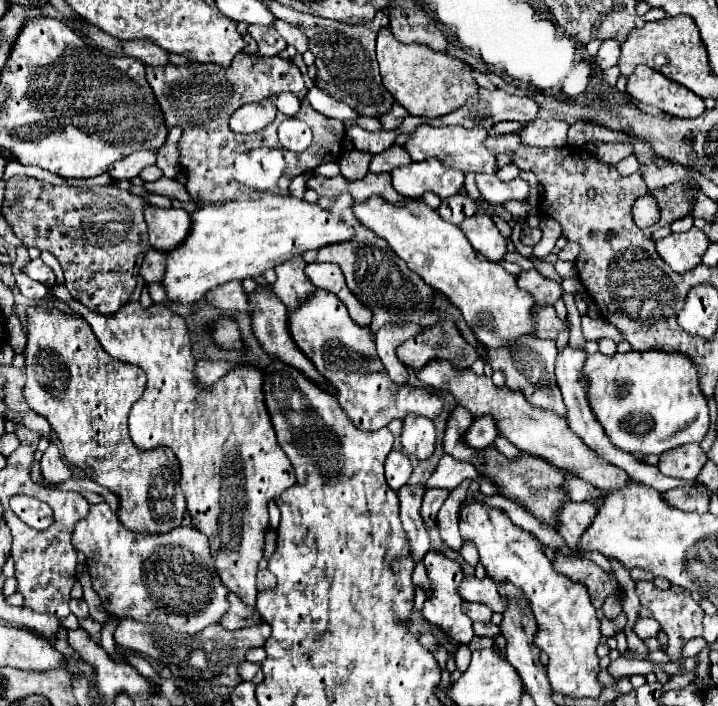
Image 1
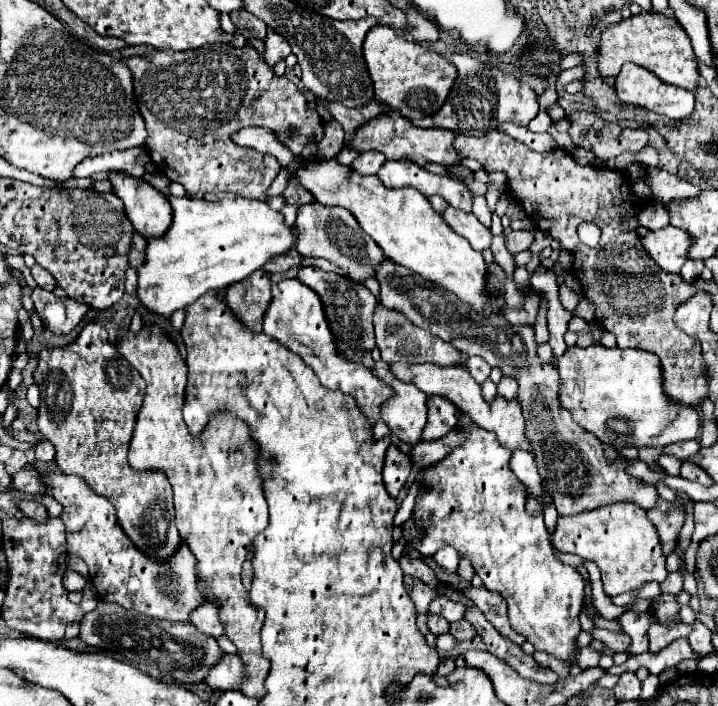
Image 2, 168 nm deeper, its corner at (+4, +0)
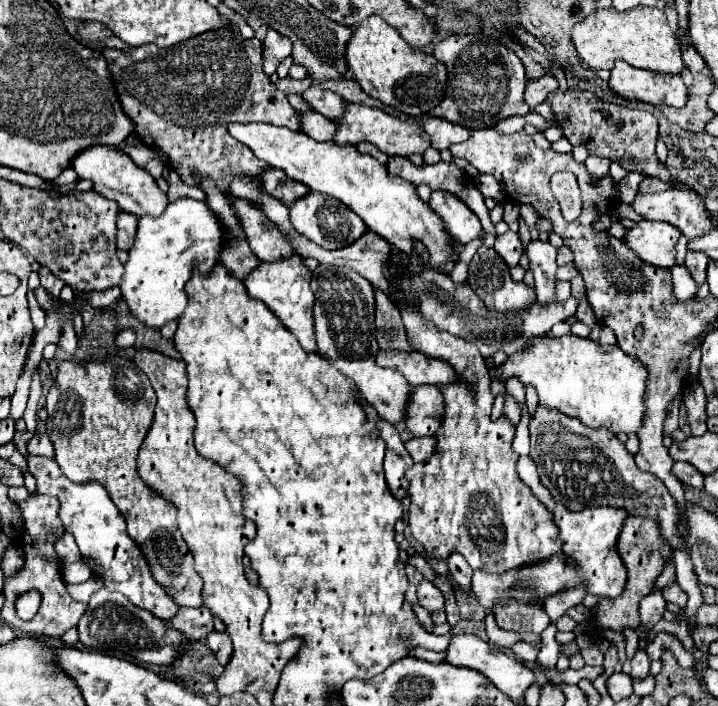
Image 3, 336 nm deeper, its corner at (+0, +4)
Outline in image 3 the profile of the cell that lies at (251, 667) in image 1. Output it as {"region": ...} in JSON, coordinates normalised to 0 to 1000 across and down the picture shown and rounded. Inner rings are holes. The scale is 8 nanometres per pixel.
{"region":[[[295,894],[295,899],[287,902],[287,911],[292,916],[292,922],[298,925],[298,931],[304,933],[306,942],[315,942],[323,933],[323,908],[315,897],[301,897]]]}

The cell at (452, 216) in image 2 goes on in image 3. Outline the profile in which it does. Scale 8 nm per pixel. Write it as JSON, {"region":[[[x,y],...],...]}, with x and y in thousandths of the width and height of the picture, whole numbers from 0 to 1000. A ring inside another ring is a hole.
{"region":[[[602,271],[596,290],[618,310],[627,333],[641,347],[649,347],[669,333],[671,319],[666,307],[635,276],[621,271]]]}

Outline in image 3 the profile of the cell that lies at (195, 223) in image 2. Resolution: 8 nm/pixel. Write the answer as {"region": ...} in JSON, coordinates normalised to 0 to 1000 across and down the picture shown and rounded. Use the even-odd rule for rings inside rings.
{"region":[[[251,279],[234,290],[228,305],[214,310],[198,307],[187,350],[178,358],[178,373],[173,375],[170,424],[206,463],[223,466],[228,458],[248,452],[256,441],[256,404],[265,398],[267,384],[279,381],[279,390],[292,392],[298,378],[309,373],[309,350],[315,341],[315,319],[287,285]]]}

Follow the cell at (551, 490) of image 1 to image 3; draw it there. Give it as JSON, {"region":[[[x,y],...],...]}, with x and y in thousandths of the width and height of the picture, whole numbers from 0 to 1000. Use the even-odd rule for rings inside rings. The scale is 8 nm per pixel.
{"region":[[[588,545],[577,548],[574,582],[568,582],[565,605],[577,619],[607,616],[618,593],[618,562],[610,548]]]}

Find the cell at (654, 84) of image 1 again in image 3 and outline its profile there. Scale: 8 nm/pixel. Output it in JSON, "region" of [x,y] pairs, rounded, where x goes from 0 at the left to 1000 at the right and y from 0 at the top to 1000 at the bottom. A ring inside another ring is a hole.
{"region":[[[861,86],[850,103],[850,126],[875,143],[930,149],[942,154],[958,146],[958,126],[947,106],[942,109],[886,98],[877,95],[872,86]]]}

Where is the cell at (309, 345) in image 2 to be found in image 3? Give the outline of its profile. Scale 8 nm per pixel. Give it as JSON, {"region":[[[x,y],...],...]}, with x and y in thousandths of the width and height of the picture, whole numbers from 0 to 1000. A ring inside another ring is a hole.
{"region":[[[412,361],[412,367],[396,367],[396,373],[362,373],[362,378],[345,390],[345,398],[340,398],[340,404],[351,424],[362,424],[393,455],[393,460],[412,475],[426,500],[443,500],[432,387],[435,384],[421,375],[421,364]]]}

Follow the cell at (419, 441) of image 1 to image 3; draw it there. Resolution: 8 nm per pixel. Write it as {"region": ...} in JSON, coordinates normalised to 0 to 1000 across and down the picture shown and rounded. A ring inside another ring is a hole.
{"region":[[[443,375],[435,384],[435,412],[440,418],[437,446],[440,446],[440,480],[443,503],[457,508],[471,525],[490,537],[510,565],[518,574],[529,593],[554,602],[565,596],[565,582],[571,571],[574,548],[571,542],[546,523],[532,523],[524,517],[524,463],[521,463],[521,409],[513,395],[496,390],[487,378],[451,378]]]}

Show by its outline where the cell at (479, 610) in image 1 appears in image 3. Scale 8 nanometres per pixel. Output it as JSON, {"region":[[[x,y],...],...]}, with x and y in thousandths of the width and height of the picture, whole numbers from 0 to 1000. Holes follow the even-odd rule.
{"region":[[[588,823],[582,829],[582,854],[596,863],[599,868],[604,865],[616,865],[618,863],[618,840],[599,823]]]}

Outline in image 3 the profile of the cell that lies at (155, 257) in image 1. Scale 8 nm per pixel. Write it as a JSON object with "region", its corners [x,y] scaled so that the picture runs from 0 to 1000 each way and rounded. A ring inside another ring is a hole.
{"region":[[[167,299],[167,322],[164,322],[164,341],[162,341],[164,353],[170,353],[170,356],[184,353],[189,324],[192,324],[192,310],[187,305]]]}

